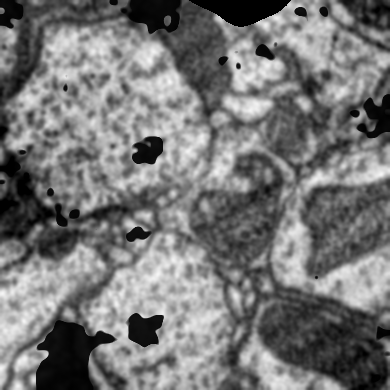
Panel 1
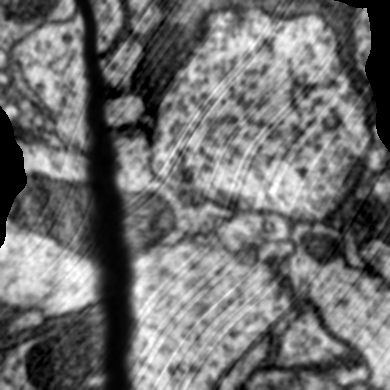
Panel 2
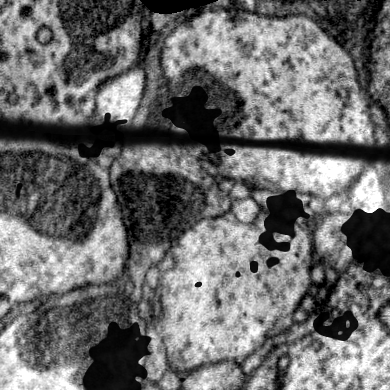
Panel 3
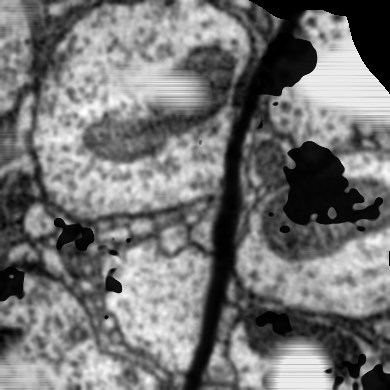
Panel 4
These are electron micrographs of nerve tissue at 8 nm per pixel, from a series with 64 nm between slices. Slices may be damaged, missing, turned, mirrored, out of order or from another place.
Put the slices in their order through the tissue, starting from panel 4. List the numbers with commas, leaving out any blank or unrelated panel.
4, 3, 2, 1

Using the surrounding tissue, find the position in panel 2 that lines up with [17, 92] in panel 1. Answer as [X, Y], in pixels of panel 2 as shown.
[355, 92]

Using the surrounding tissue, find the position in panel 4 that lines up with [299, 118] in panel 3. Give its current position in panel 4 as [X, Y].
[108, 106]

